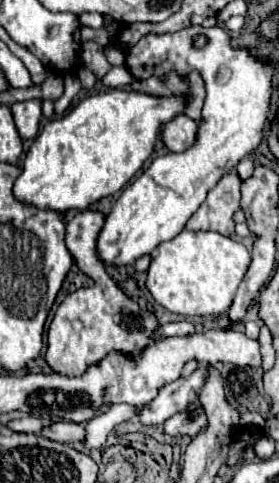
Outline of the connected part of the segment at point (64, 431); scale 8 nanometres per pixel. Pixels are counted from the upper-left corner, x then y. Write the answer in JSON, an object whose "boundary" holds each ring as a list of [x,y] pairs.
{"boundary":[[[73,421],[53,423],[49,429],[43,429],[43,435],[49,437],[51,441],[61,441],[61,443],[81,443],[87,437],[85,425]]]}

